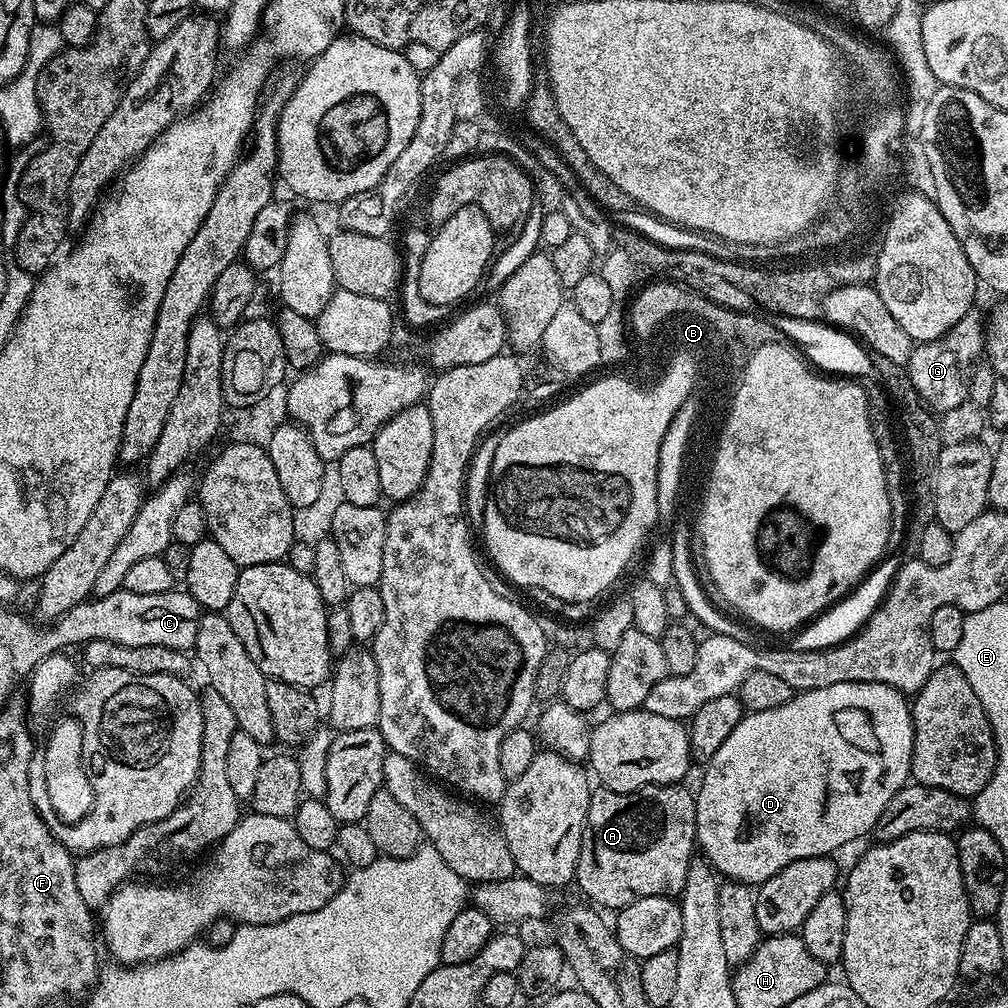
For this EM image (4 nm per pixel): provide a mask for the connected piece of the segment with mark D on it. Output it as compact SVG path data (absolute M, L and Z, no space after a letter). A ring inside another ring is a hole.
M838 682L838 686L822 686L818 690L796 692L790 702L782 706L774 706L774 710L748 712L734 726L730 738L718 746L718 754L708 761L703 769L704 777L700 780L700 789L694 792L696 805L696 842L703 859L707 860L721 877L732 882L749 886L764 884L782 866L790 866L790 862L798 862L798 858L814 858L815 856L831 857L832 852L847 846L851 840L859 836L867 837L872 827L878 822L878 814L886 810L886 802L898 794L898 790L909 783L912 770L912 747L914 746L914 730L912 729L912 710L905 693L885 684L867 684L866 682Z

